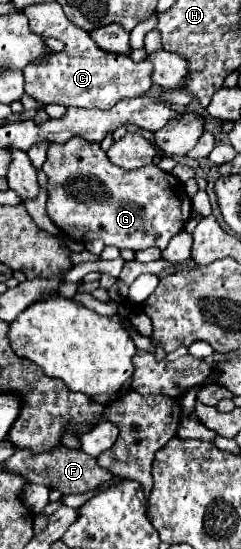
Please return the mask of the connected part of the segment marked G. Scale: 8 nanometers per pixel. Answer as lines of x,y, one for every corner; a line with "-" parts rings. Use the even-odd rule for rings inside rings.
79,137
59,145
51,143
47,149
47,161
43,163
43,171
49,177
49,199
47,213
51,221
71,239
79,243
87,243
93,239
103,239
105,245
113,245
117,249
165,249
173,235
183,231
185,223
191,217
191,199
185,195
183,183
171,173
161,171
157,165
147,165
143,169
125,171
113,165
107,159
107,153
97,143
87,143

